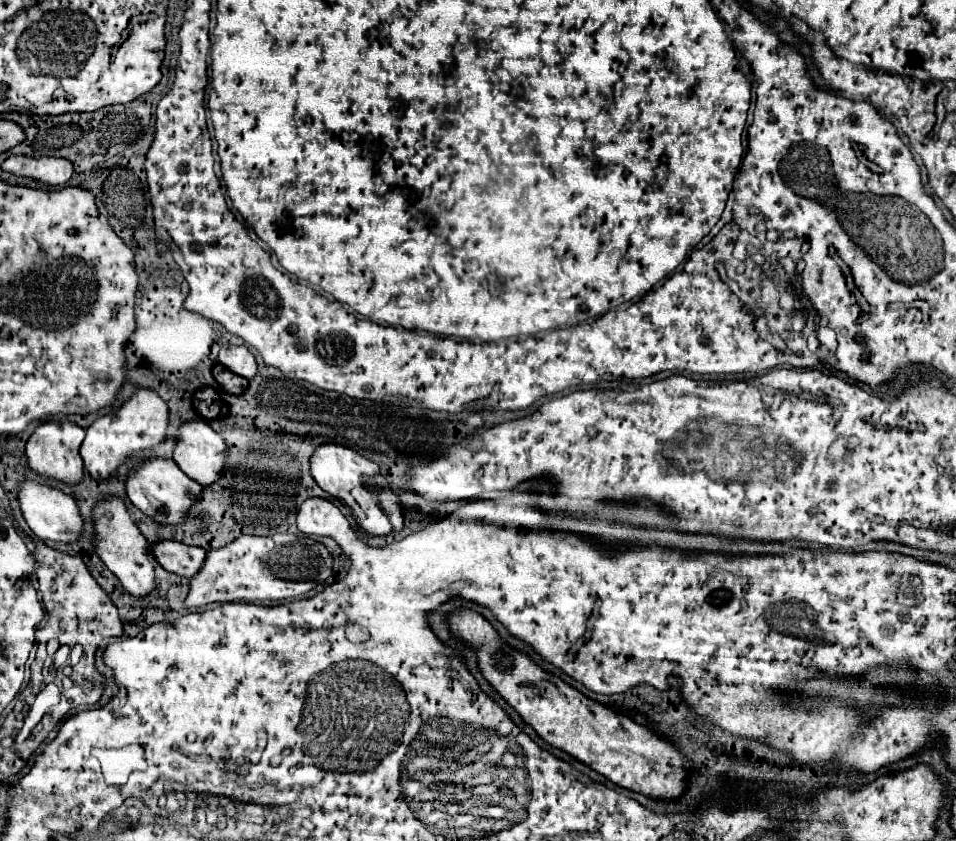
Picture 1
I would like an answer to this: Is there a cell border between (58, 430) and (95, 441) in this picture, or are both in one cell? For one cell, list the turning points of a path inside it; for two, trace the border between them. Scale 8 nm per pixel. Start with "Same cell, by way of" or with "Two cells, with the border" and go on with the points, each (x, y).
Two cells, with the border (86, 429), (86, 437), (80, 448), (80, 456), (81, 459), (84, 461), (84, 468), (86, 469), (86, 471)

